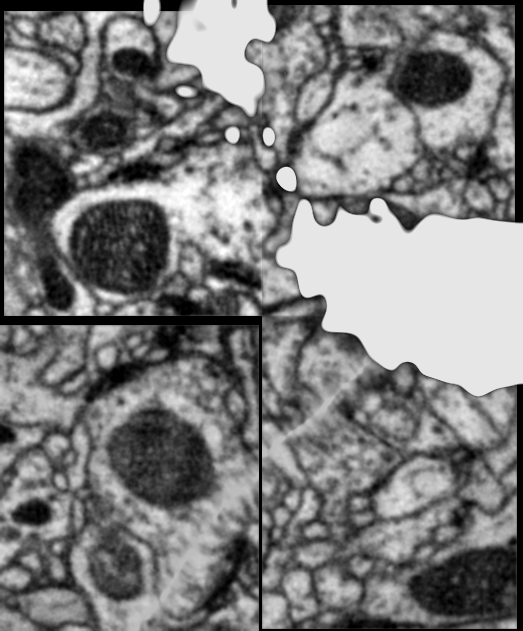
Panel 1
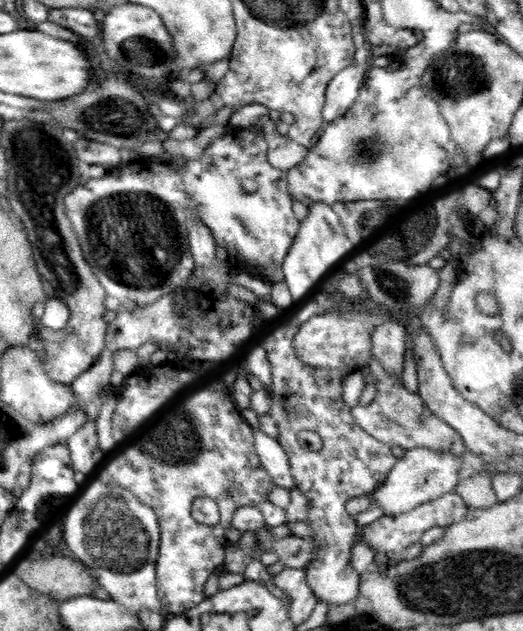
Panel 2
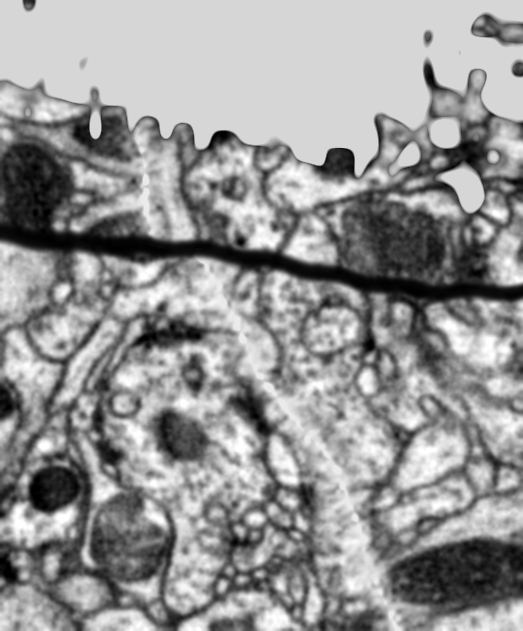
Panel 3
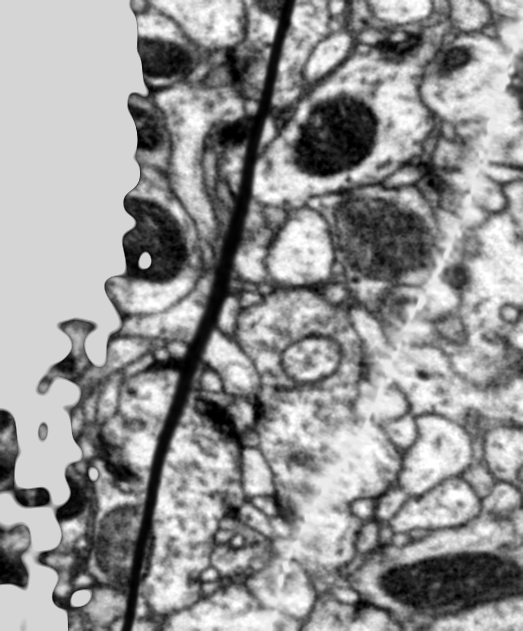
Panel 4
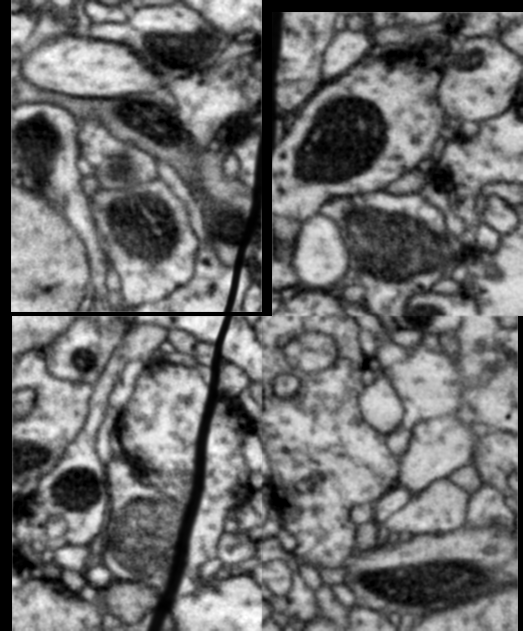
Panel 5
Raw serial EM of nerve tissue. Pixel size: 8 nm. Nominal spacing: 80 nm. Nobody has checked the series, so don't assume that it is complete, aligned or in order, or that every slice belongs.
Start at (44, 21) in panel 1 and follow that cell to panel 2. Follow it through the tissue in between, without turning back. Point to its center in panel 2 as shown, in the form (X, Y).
(80, 21)

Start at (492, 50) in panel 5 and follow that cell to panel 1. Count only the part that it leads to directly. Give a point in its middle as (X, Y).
(453, 86)

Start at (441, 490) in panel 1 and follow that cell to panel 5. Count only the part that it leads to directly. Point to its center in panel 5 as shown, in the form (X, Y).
(438, 446)

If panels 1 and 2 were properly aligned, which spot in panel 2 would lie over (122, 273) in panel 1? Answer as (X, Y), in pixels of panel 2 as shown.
(132, 266)

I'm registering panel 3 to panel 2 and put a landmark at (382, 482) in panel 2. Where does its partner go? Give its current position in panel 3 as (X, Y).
(386, 470)

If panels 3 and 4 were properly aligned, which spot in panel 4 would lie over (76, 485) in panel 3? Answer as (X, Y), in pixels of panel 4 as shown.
(82, 499)

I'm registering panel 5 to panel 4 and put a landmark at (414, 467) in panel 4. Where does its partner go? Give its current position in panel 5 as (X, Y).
(406, 473)

